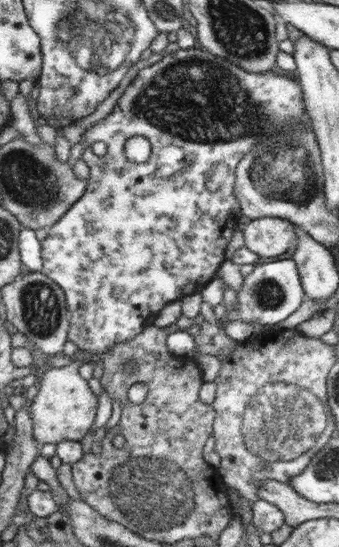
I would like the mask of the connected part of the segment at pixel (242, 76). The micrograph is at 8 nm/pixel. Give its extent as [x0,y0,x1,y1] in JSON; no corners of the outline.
[40,46,305,354]

